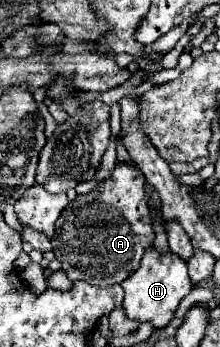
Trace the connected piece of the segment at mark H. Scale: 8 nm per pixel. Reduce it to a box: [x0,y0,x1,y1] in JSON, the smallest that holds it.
[121,249,193,329]

